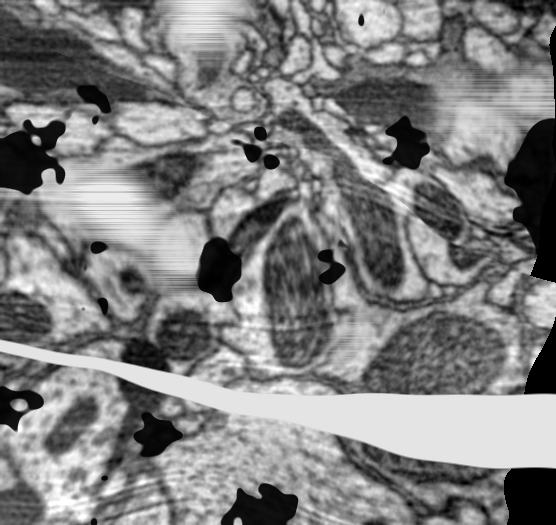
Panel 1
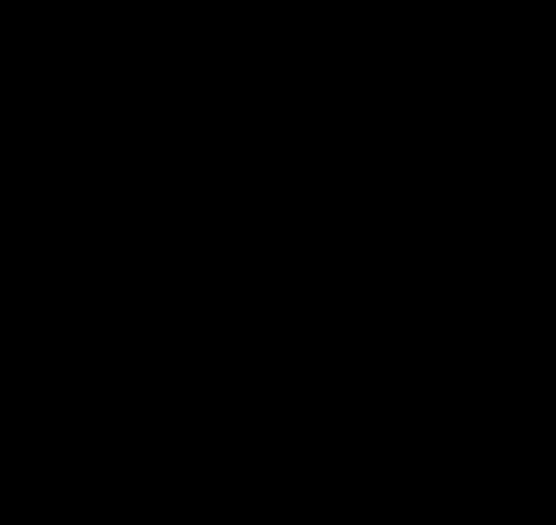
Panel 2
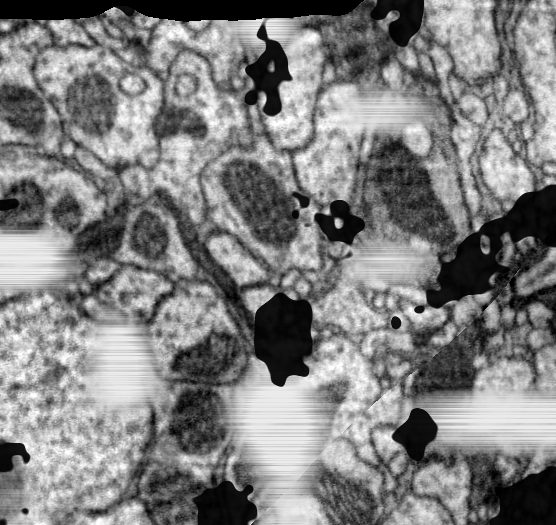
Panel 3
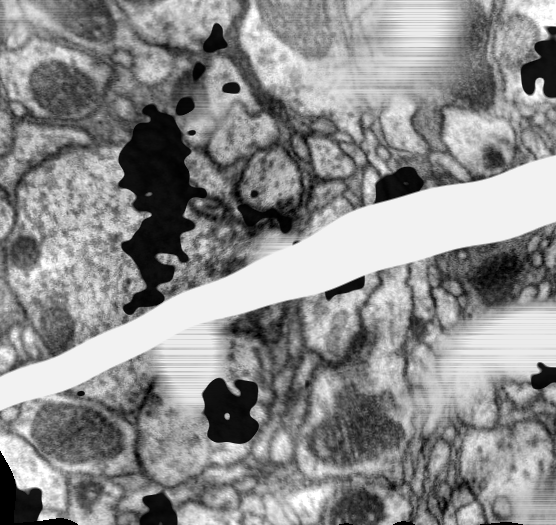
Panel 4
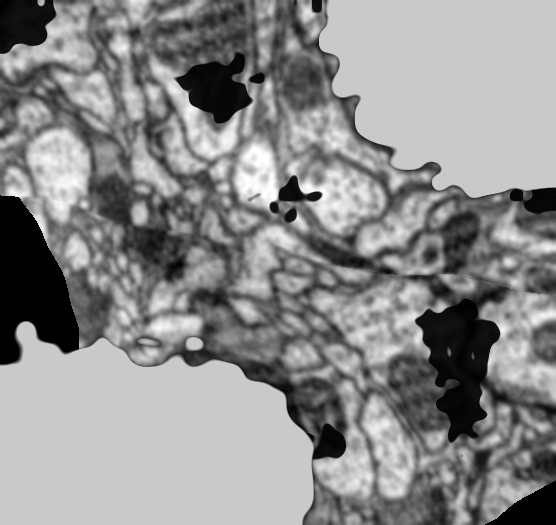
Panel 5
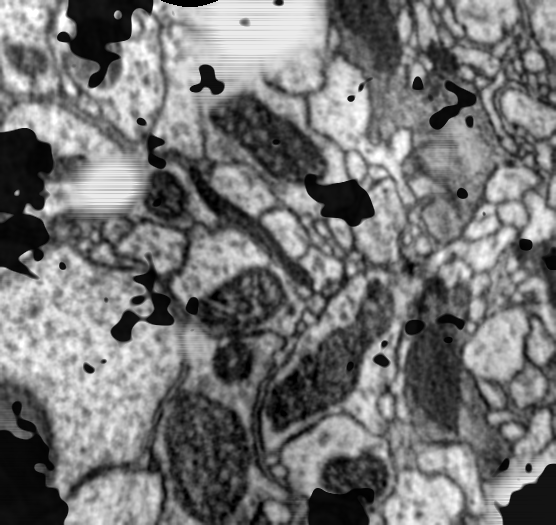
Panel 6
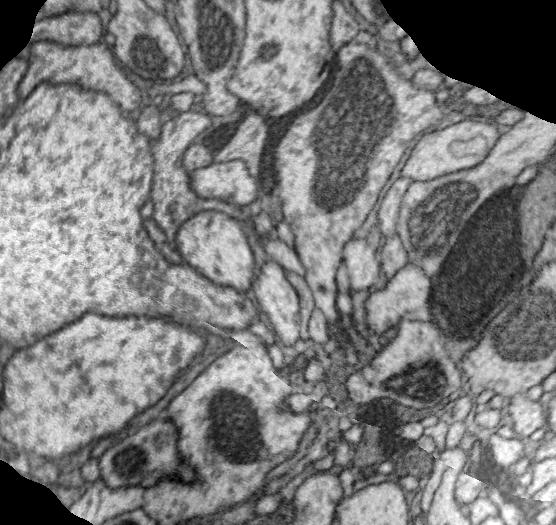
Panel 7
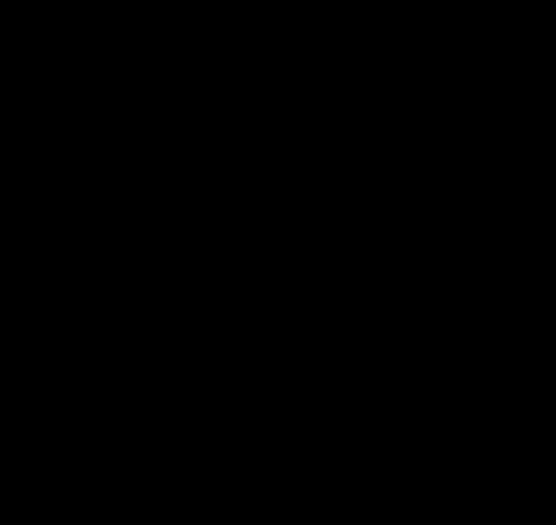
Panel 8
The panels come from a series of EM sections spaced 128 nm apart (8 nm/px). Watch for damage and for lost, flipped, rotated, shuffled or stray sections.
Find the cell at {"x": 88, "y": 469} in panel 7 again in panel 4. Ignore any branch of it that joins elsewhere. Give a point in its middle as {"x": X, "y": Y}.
{"x": 281, "y": 451}

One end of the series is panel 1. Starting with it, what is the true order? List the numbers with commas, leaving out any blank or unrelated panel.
1, 6, 3, 5, 4, 7

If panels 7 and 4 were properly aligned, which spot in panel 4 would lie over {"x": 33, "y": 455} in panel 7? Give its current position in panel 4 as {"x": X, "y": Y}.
{"x": 216, "y": 469}

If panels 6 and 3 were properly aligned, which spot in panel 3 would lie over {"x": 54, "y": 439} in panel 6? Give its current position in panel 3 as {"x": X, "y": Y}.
{"x": 22, "y": 489}

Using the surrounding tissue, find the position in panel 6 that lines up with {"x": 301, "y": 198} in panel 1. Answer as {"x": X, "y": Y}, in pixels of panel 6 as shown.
{"x": 305, "y": 303}

